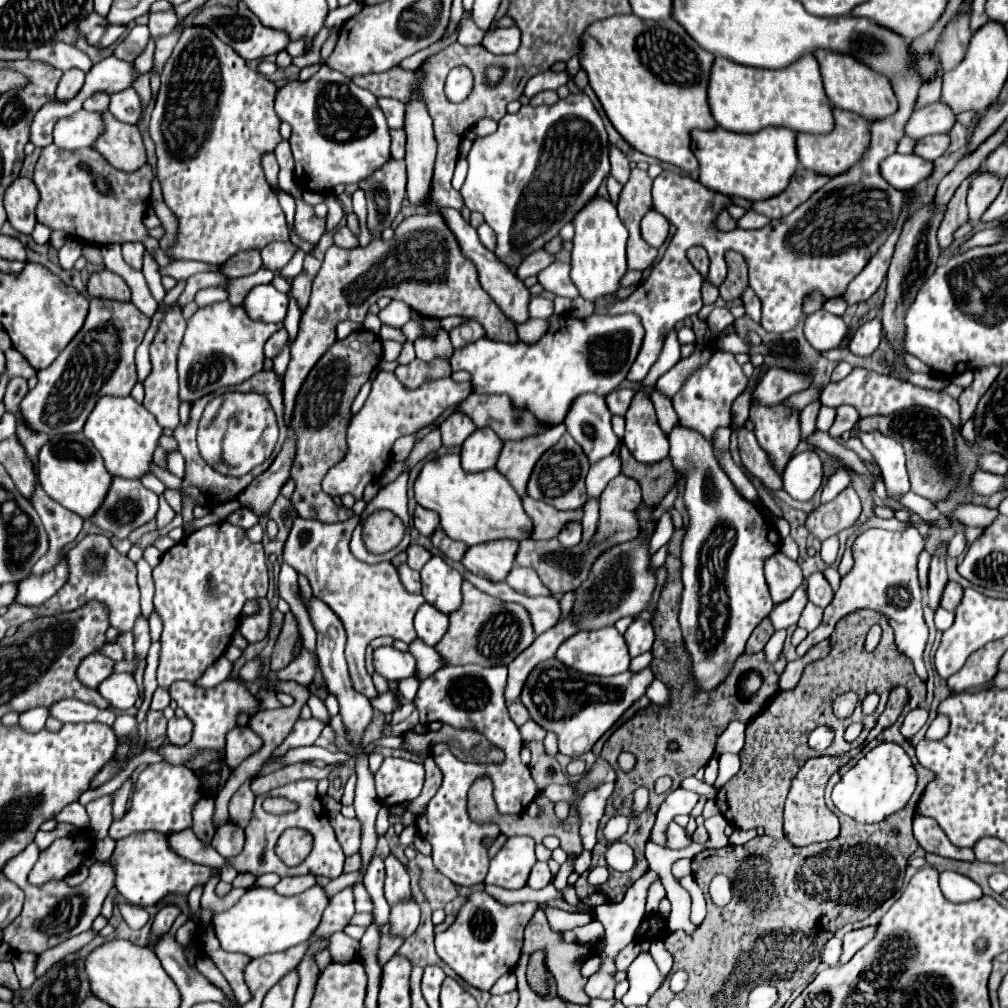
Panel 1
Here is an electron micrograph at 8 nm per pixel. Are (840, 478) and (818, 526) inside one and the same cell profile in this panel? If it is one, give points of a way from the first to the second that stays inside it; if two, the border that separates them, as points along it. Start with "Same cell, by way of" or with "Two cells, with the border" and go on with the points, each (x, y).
Two cells, with the border (822, 504), (831, 502), (846, 487), (851, 486)

